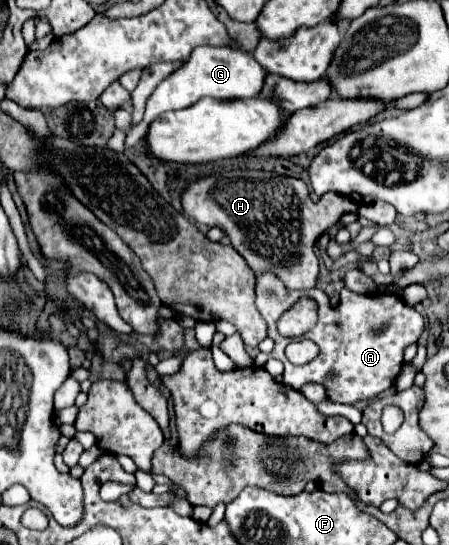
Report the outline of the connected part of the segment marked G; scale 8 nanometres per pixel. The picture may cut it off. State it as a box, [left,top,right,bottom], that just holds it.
[125,46,264,149]

